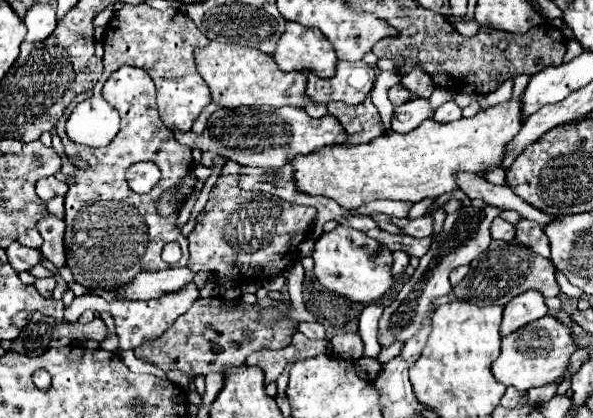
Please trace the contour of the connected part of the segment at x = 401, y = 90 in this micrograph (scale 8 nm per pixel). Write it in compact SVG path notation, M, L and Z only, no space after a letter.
M396 84L396 86L392 86L392 88L388 90L388 98L390 98L392 106L394 106L394 108L398 108L398 106L402 106L404 102L408 102L408 100L416 98L416 94L414 94L414 92L410 92L410 90L406 90L402 84Z

